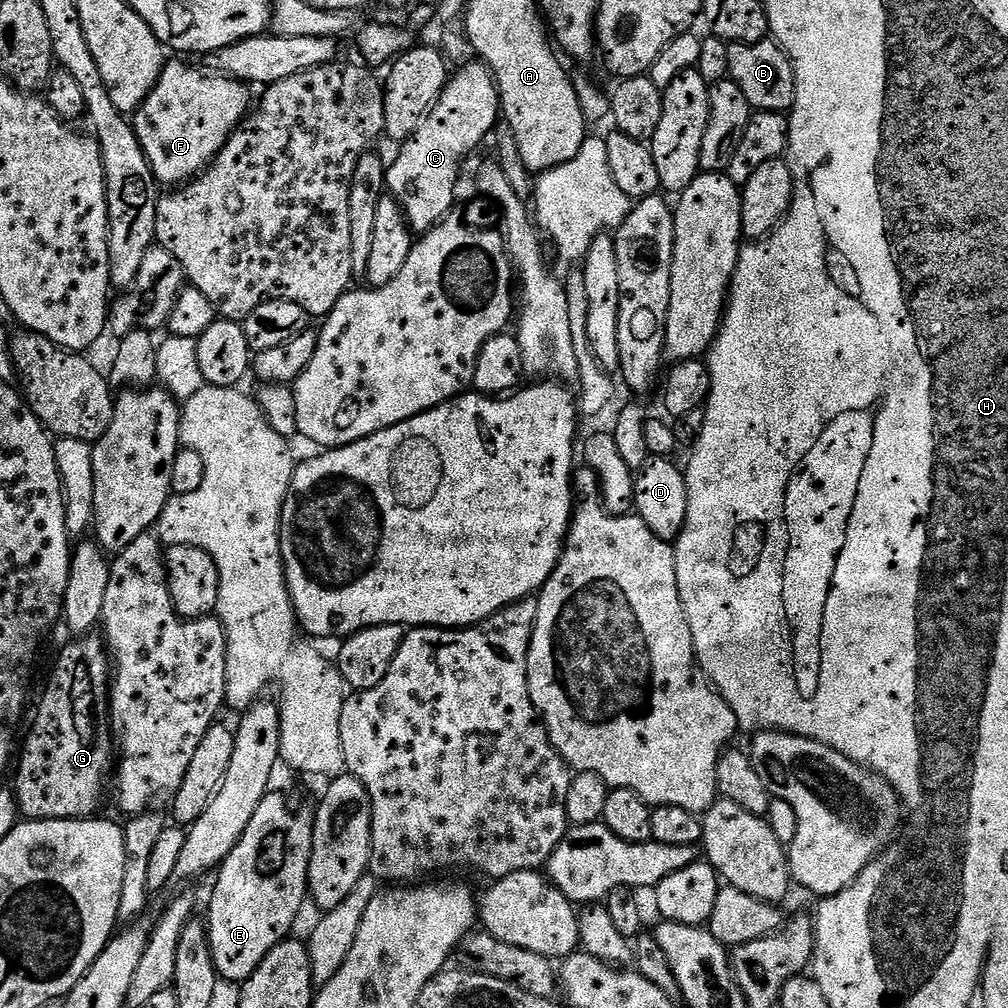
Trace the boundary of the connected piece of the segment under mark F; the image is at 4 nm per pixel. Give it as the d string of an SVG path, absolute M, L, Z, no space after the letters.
M165 63L154 90L134 114L138 142L156 175L157 185L183 186L195 180L250 111L253 100L249 85L201 68Z

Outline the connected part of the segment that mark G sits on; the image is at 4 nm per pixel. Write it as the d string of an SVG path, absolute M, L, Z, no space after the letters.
M84 634L73 640L76 641L61 650L52 668L36 721L14 764L16 807L21 817L30 820L91 817L100 804L104 779L107 776L109 779L114 764L114 736L110 731L110 652L105 641L96 634Z

